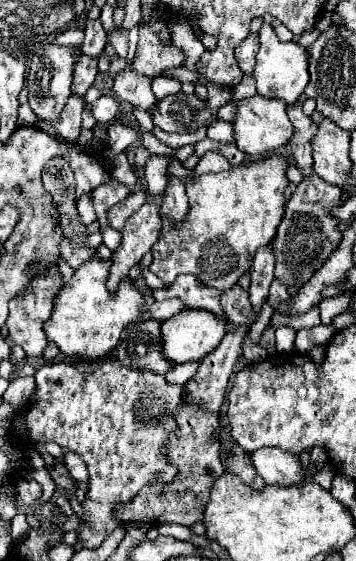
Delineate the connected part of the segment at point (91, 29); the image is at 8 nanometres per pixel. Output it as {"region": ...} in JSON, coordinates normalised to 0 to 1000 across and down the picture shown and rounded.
{"region":[[[242,36],[230,89],[242,100],[275,100],[298,82],[298,57],[281,36]]]}

